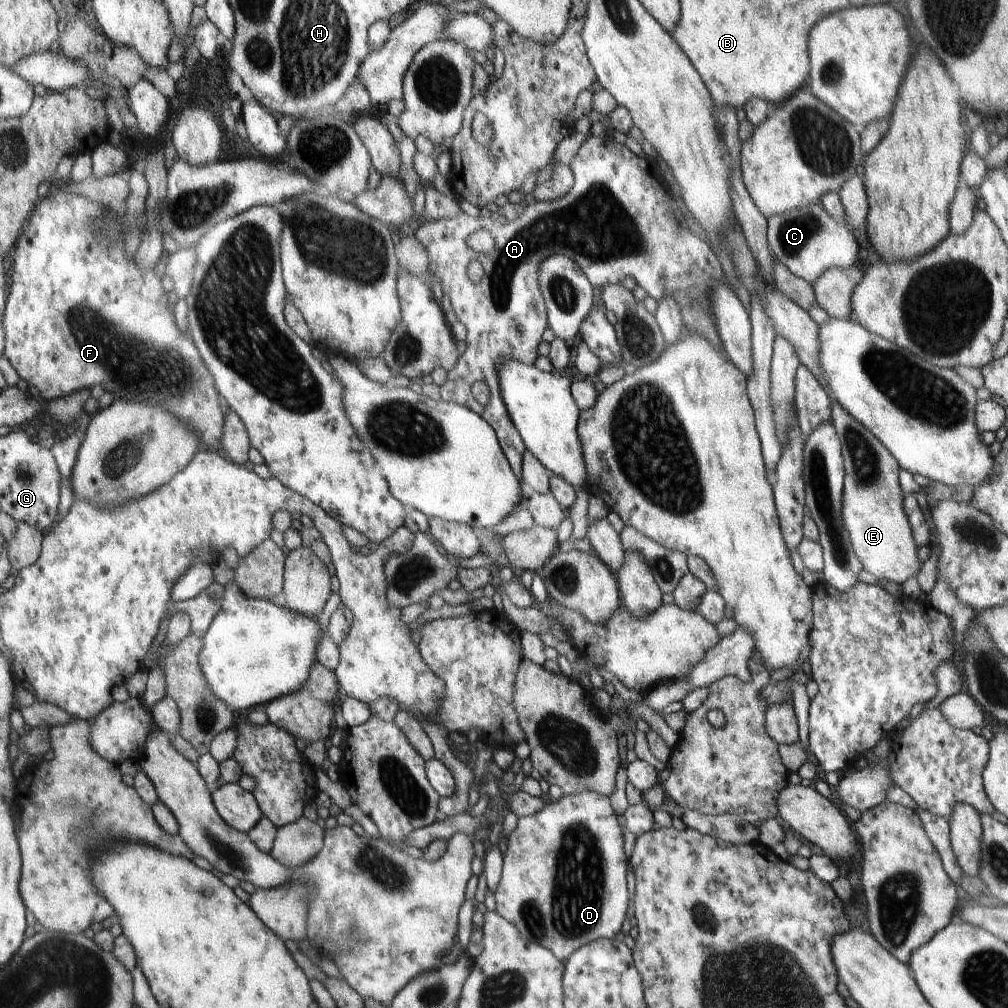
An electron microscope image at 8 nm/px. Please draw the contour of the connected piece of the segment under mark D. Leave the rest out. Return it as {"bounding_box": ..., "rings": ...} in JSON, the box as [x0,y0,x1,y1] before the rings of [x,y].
{"bounding_box":[493,790,630,963],"rings":[[[592,790],[566,794],[556,802],[544,804],[538,814],[518,818],[516,828],[506,838],[502,876],[493,894],[495,911],[514,924],[526,940],[550,950],[563,963],[581,946],[599,938],[621,936],[630,902],[626,887],[629,859],[624,854],[621,827],[610,798]]]}

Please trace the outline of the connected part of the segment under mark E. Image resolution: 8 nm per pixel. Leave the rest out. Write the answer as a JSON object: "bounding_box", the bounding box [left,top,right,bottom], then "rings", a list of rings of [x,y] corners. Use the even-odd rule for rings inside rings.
{"bounding_box":[829,396,922,584],"rings":[[[834,396],[829,397],[832,401],[831,422],[841,442],[845,466],[842,518],[850,544],[864,571],[874,578],[902,584],[908,578],[917,577],[922,570],[922,562],[918,560],[919,548],[912,538],[908,518],[902,510],[904,496],[899,483],[899,472],[902,469],[872,431],[850,416],[834,400]]]}

